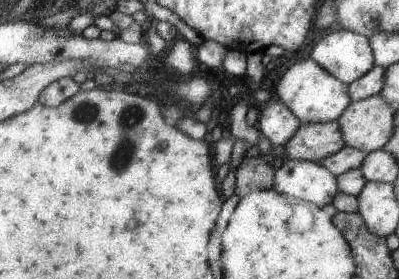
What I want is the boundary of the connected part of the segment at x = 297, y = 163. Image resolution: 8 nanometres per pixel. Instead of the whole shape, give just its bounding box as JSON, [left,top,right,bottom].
[273,159,340,207]

